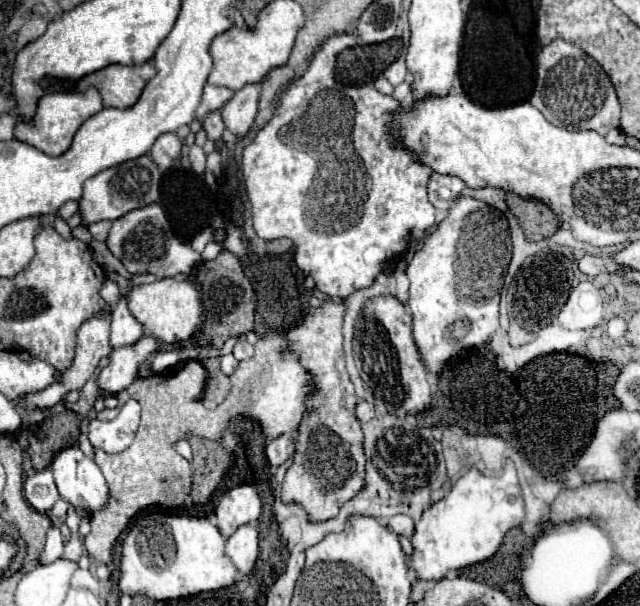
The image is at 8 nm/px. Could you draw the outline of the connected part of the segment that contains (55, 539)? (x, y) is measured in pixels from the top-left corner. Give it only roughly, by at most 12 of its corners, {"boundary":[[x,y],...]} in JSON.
{"boundary":[[56,527],[46,535],[38,565],[50,565],[62,555],[64,539]]}

